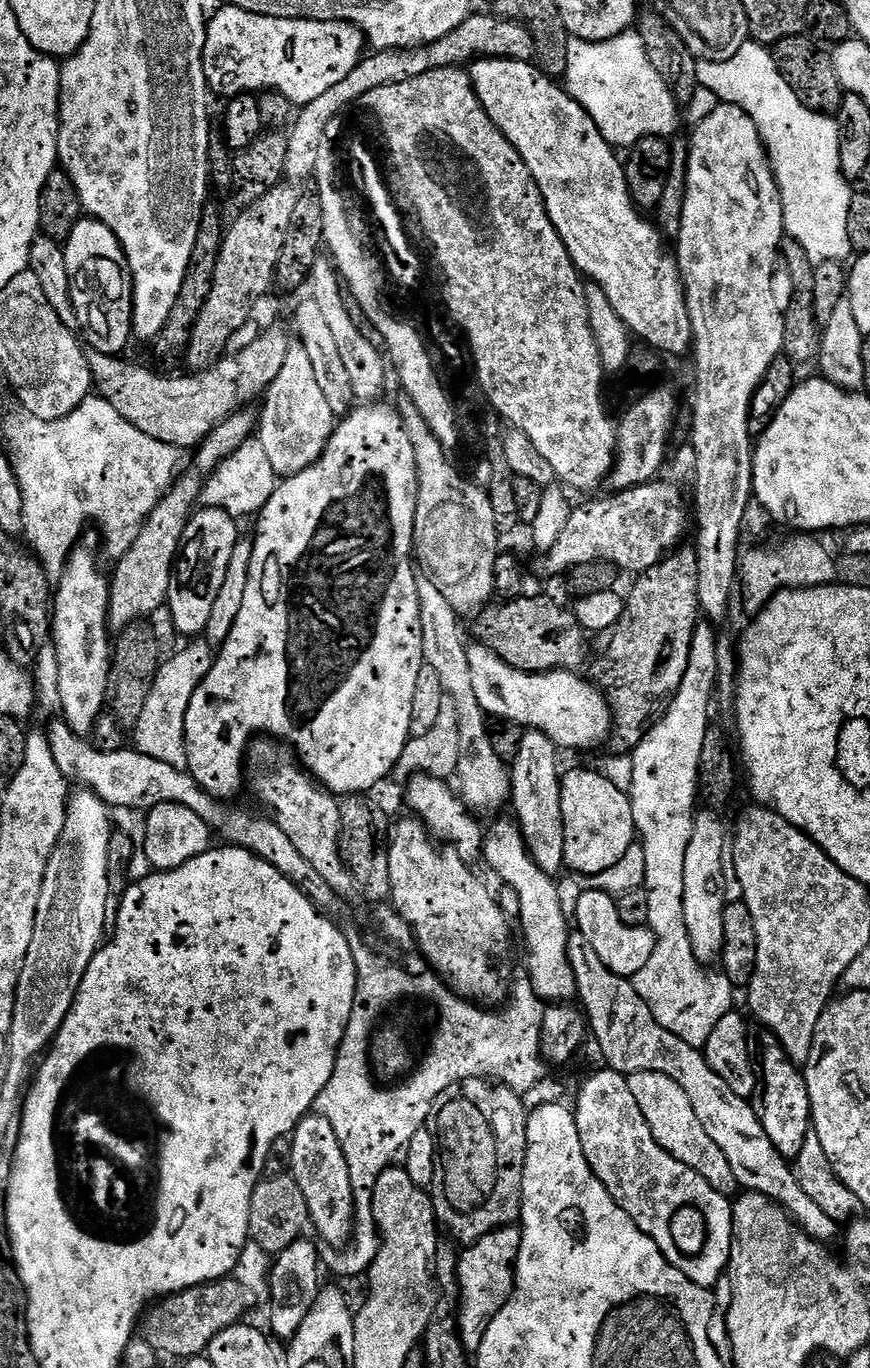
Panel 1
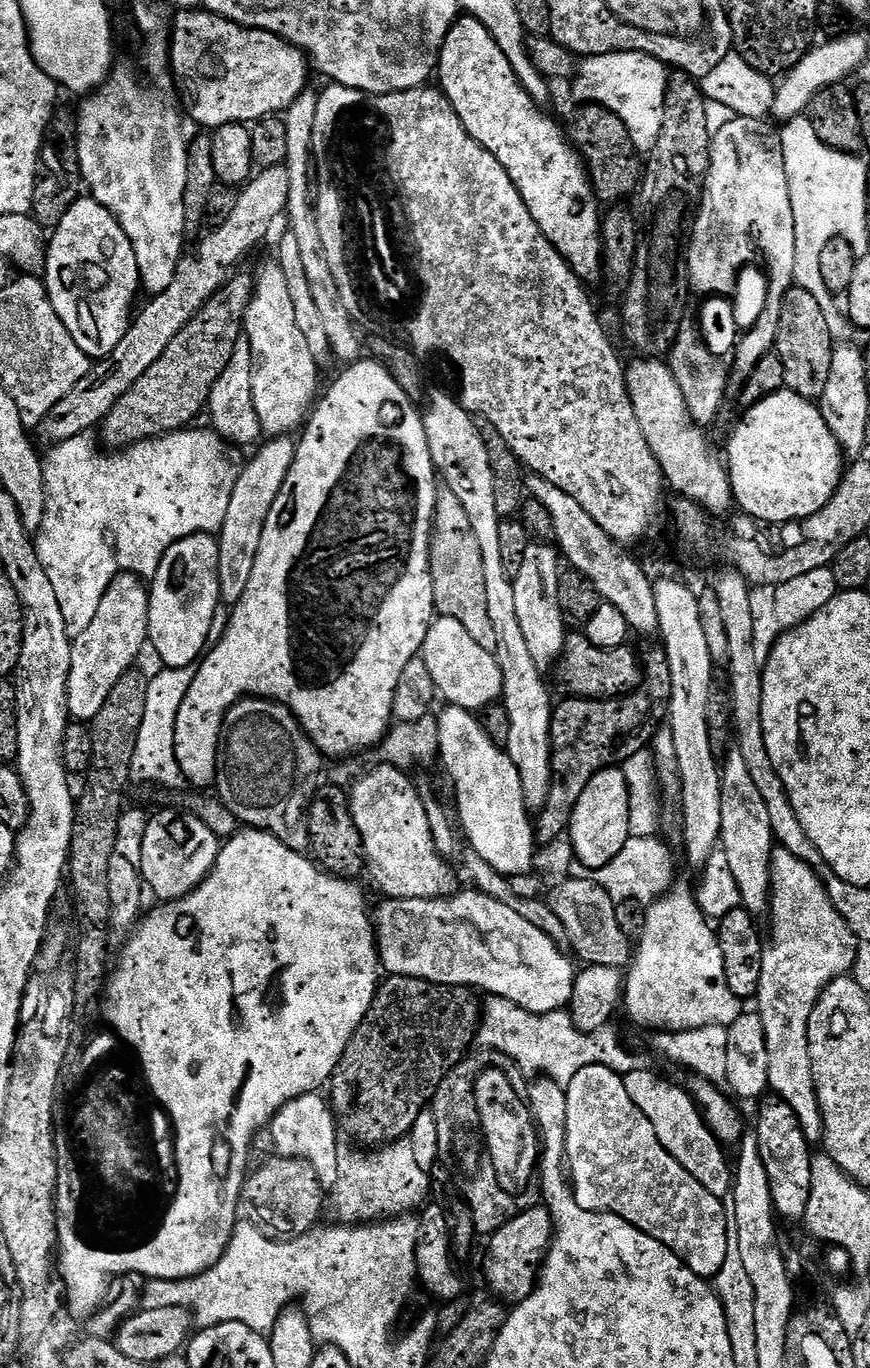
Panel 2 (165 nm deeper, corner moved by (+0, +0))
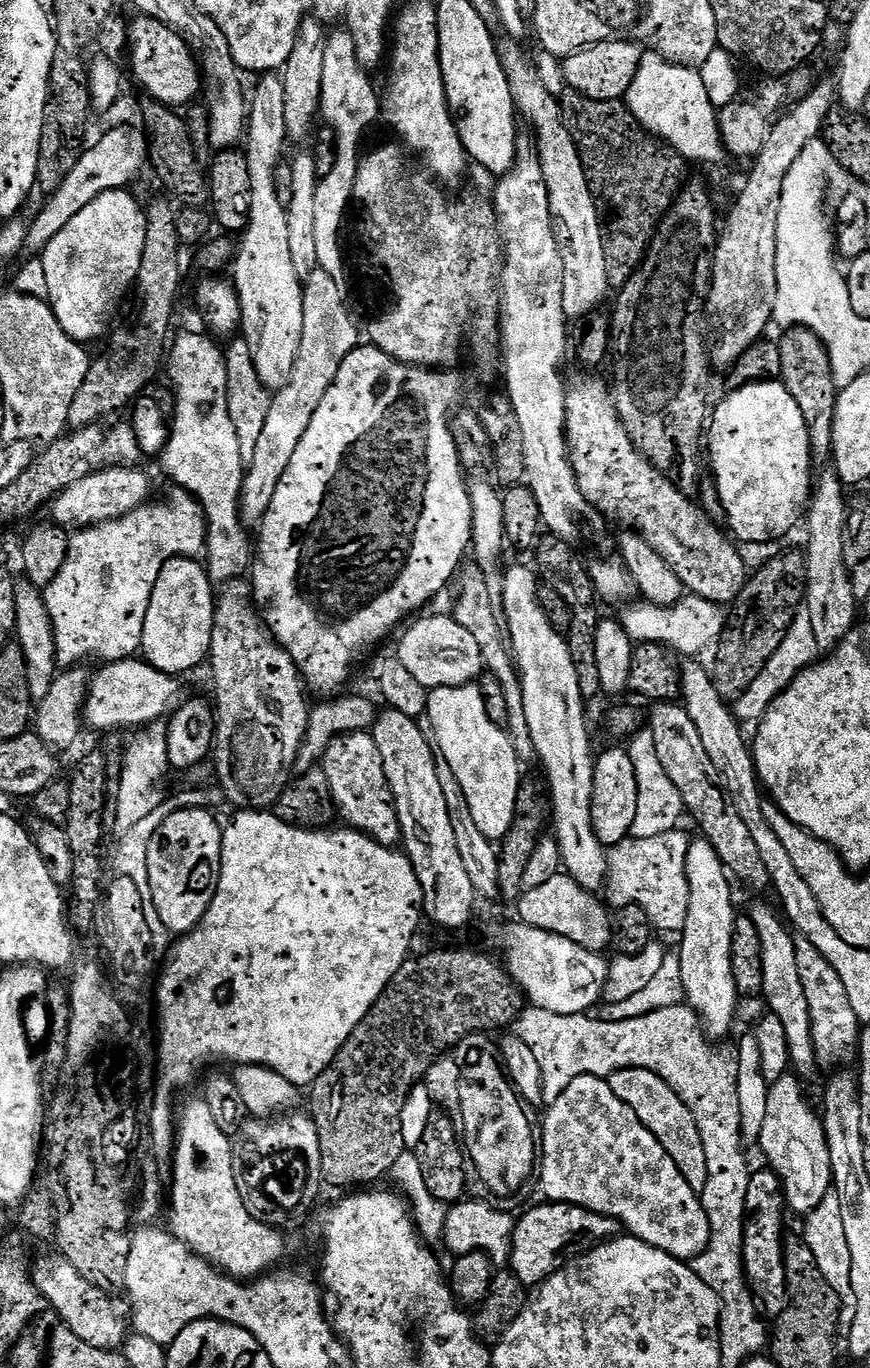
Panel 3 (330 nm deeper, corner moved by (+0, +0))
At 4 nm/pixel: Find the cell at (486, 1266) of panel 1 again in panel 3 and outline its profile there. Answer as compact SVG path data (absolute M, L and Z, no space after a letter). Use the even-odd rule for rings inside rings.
M543 1203L537 1208L529 1207L523 1213L525 1216L516 1220L516 1229L512 1235L510 1271L524 1283L525 1289L528 1290L535 1289L545 1280L550 1279L559 1268L564 1267L577 1249L594 1248L609 1238L621 1235L622 1232L622 1225L609 1216L599 1216L597 1212L573 1204Z

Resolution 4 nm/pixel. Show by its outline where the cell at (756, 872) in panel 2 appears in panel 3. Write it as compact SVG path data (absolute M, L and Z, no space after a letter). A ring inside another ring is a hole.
M756 904L750 909L758 938L762 942L762 999L768 1003L767 1011L782 1021L786 1030L786 1042L790 1046L790 1068L801 1081L808 1082L818 1072L812 1023L810 1022L810 1002L806 1002L806 990L802 990L802 977L798 975L796 939L781 913L768 904Z

